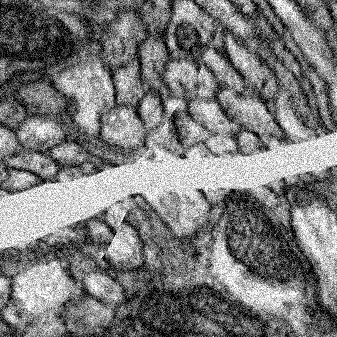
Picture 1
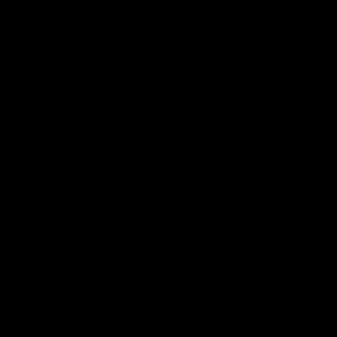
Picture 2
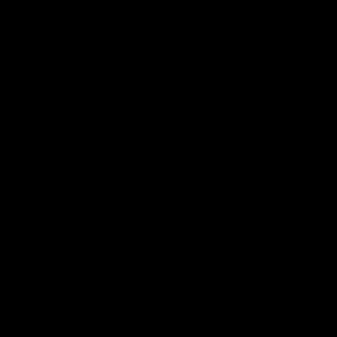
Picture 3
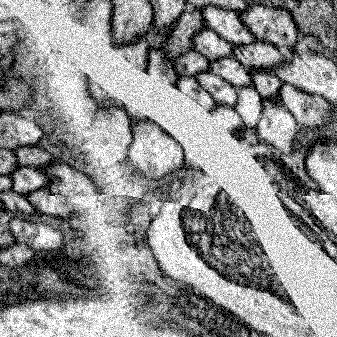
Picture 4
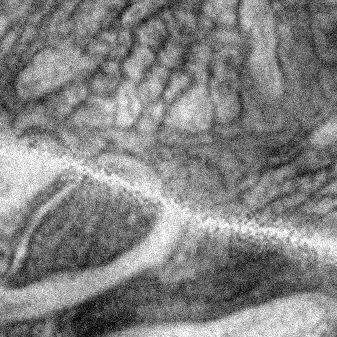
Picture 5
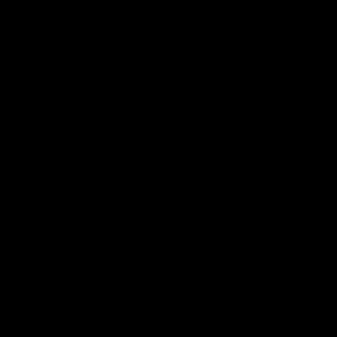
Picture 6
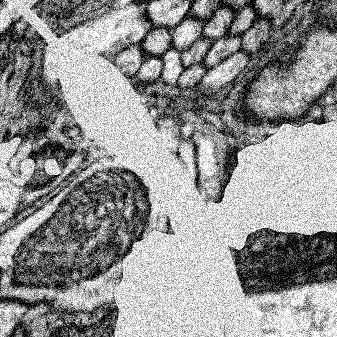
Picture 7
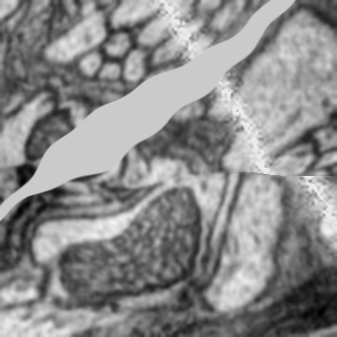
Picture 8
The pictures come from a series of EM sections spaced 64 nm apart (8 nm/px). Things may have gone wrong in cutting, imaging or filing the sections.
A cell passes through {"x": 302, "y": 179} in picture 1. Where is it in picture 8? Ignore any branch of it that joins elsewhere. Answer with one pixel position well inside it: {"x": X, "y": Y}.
{"x": 90, "y": 64}

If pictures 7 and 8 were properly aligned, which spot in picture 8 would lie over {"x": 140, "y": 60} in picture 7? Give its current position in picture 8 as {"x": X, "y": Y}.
{"x": 90, "y": 75}

